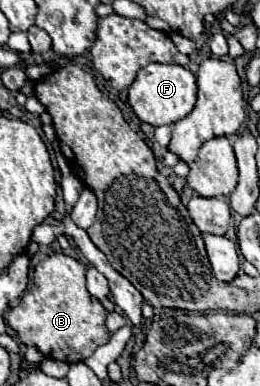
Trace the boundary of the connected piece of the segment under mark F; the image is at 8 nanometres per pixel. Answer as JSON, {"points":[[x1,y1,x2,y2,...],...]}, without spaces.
{"points":[[152,62,144,66,138,72,136,80,130,84,128,102,142,122,148,122,152,126,174,124,176,120,188,116,196,104,196,78,188,68,180,64]]}

